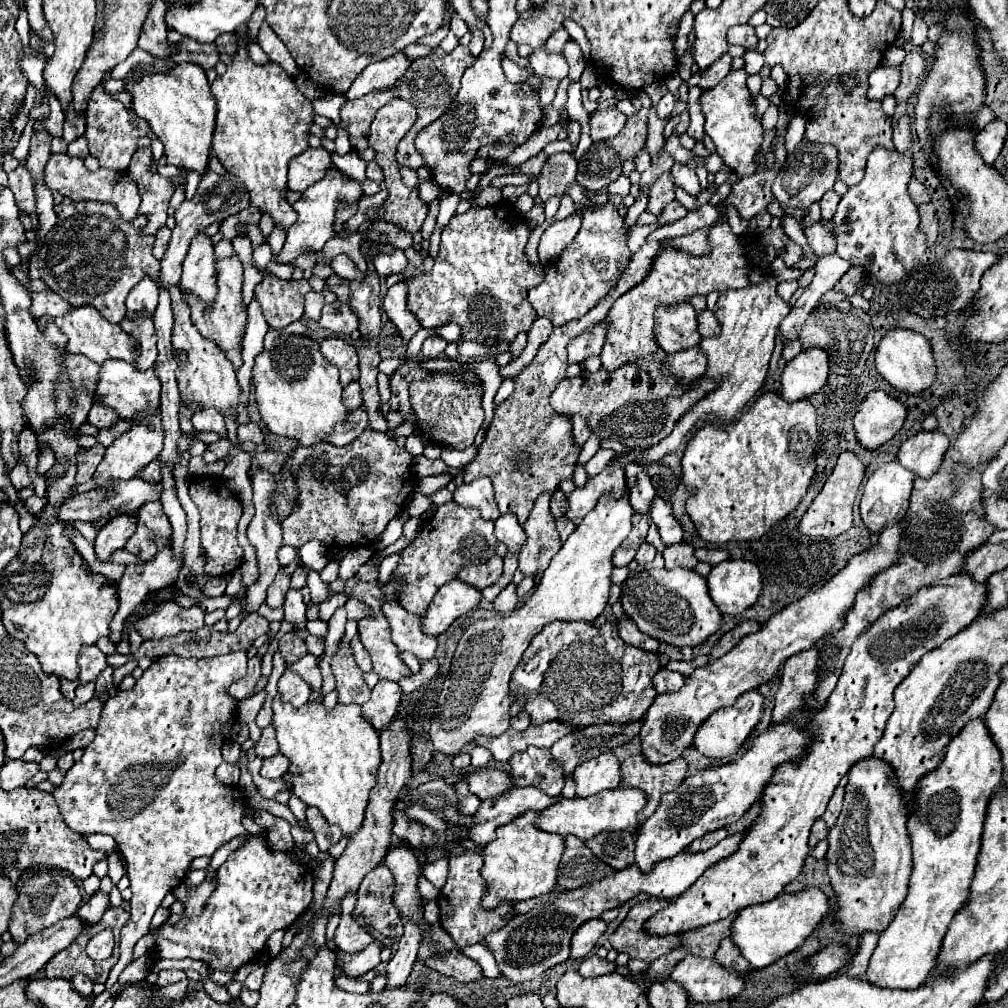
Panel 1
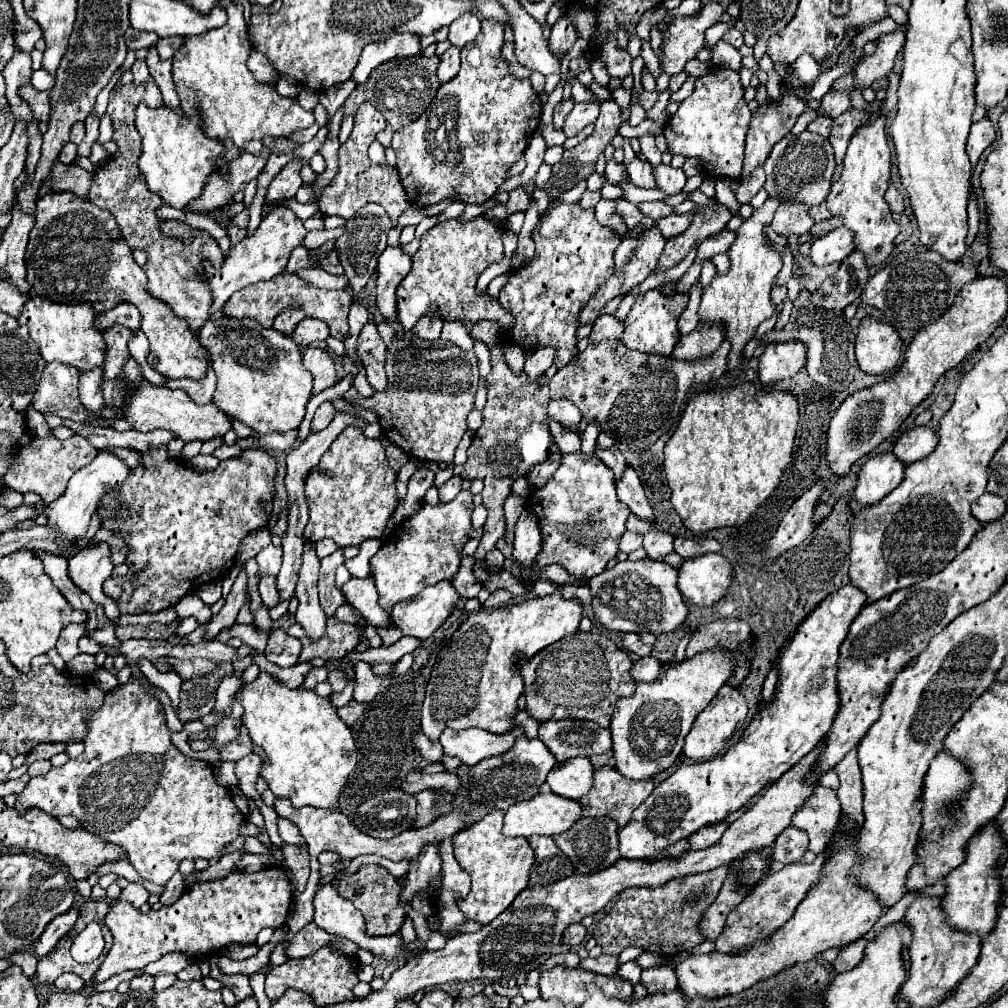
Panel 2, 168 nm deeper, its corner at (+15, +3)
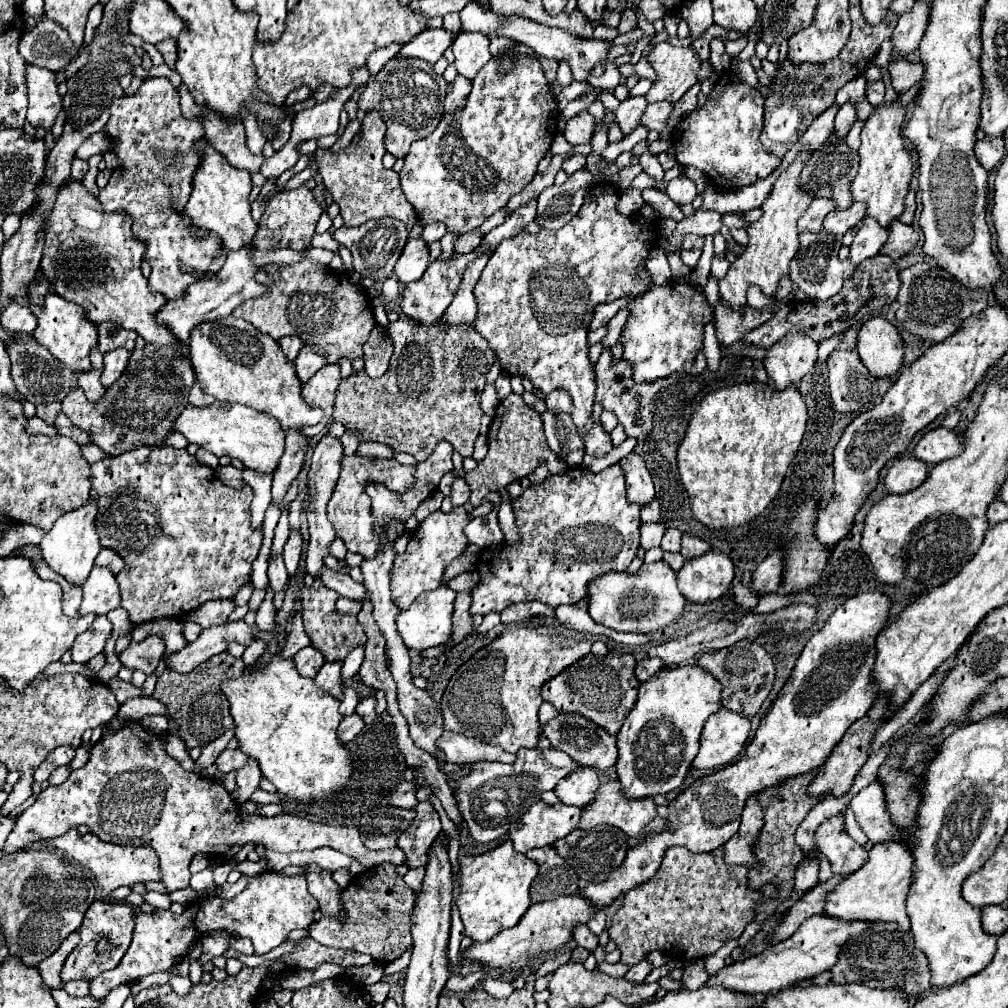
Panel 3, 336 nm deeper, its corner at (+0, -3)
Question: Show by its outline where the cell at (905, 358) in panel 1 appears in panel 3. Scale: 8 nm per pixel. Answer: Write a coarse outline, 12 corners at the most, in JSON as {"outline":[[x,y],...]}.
{"outline":[[888,320],[860,328],[856,352],[872,376],[902,366],[904,342]]}

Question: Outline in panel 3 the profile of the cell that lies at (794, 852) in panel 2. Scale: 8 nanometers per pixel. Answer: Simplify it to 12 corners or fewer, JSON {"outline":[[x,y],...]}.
{"outline":[[802,860],[796,868],[796,896],[818,884],[818,860]]}

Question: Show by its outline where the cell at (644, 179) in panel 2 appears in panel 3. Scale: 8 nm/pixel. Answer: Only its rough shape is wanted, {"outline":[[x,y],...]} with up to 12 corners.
{"outline":[[644,152],[642,170],[658,184],[664,182],[664,170],[654,154]]}

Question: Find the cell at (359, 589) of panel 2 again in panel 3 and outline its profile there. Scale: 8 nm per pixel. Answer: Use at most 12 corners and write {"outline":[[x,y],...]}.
{"outline":[[324,568],[320,580],[340,596],[364,602],[364,584]]}

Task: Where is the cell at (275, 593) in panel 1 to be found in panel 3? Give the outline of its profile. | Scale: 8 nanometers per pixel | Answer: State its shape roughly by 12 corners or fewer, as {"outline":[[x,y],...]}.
{"outline":[[290,530],[284,546],[284,562],[290,576],[294,576],[300,554],[300,530]]}

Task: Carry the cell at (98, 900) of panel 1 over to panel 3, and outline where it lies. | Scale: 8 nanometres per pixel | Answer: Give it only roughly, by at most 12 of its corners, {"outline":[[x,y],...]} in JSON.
{"outline":[[72,932],[48,960],[38,966],[42,980],[50,988],[62,988],[60,970],[78,944]]}

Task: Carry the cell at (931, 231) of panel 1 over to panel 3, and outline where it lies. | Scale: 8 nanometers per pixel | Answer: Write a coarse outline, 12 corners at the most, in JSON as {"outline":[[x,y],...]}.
{"outline":[[894,222],[888,242],[880,248],[892,260],[916,246],[918,232]]}

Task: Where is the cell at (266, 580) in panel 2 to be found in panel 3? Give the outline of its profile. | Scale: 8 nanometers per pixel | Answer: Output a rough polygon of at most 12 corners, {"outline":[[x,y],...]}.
{"outline":[[274,556],[268,578],[274,592],[280,592],[288,580],[282,556]]}

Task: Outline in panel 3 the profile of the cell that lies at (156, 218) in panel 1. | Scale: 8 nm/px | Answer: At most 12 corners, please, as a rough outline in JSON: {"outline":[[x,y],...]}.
{"outline":[[168,78],[112,102],[104,132],[118,166],[100,190],[126,210],[152,266],[178,298],[224,250],[172,208],[192,192],[200,118]]}

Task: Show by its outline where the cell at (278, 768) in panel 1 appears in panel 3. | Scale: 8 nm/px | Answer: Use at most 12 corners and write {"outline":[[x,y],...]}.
{"outline":[[250,758],[238,770],[232,798],[242,806],[258,790],[262,772]]}

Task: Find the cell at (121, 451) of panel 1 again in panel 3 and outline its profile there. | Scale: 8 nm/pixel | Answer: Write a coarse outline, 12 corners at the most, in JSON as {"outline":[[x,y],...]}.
{"outline":[[96,500],[60,516],[40,542],[44,562],[82,586],[100,552]]}

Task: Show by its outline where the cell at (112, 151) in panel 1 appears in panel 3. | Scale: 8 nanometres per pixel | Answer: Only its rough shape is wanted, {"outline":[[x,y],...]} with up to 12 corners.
{"outline":[[104,132],[92,134],[76,156],[88,160],[94,154],[108,150]]}

